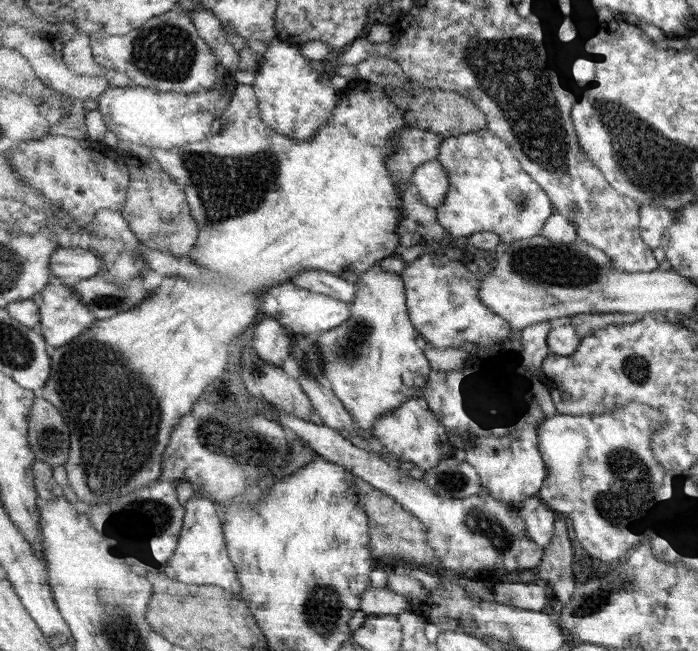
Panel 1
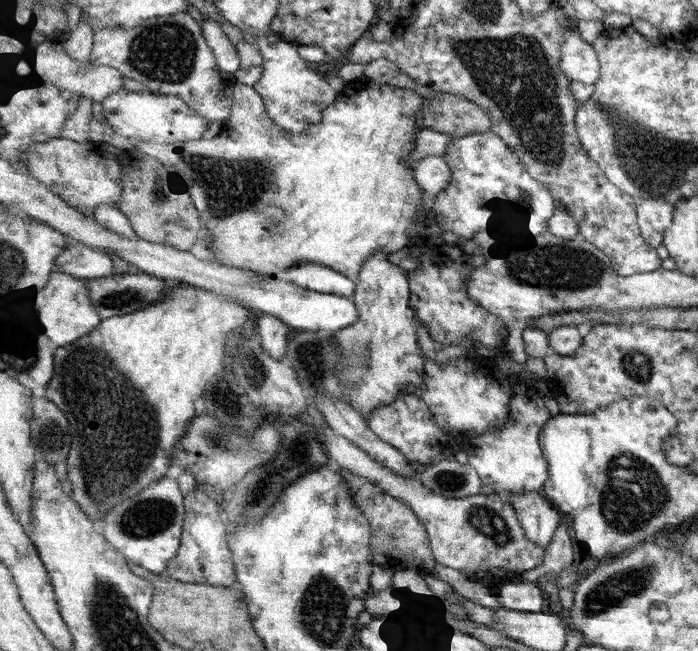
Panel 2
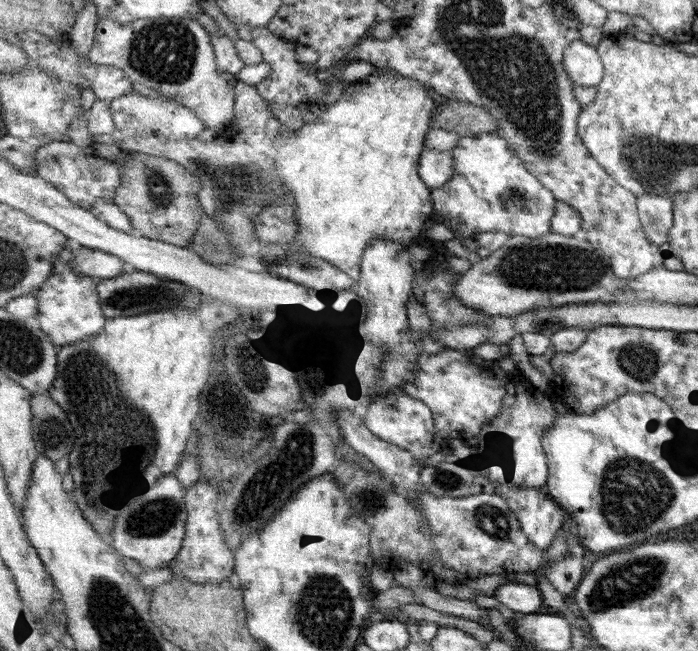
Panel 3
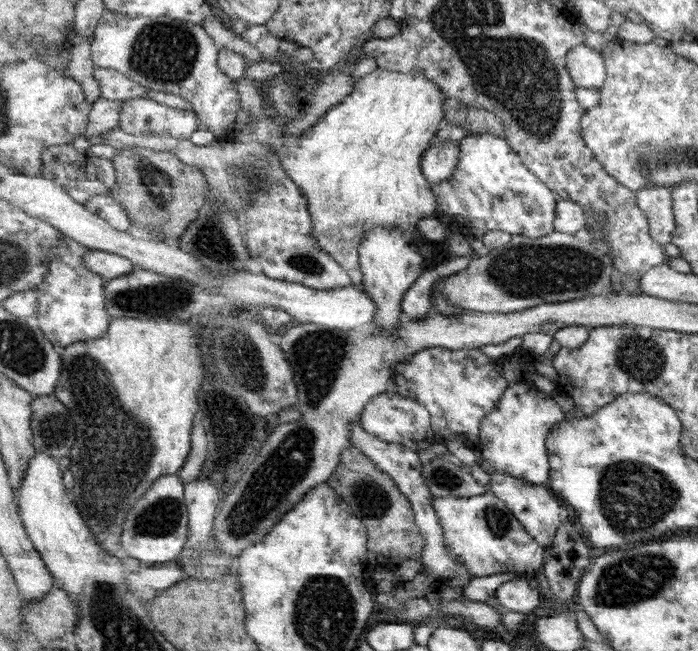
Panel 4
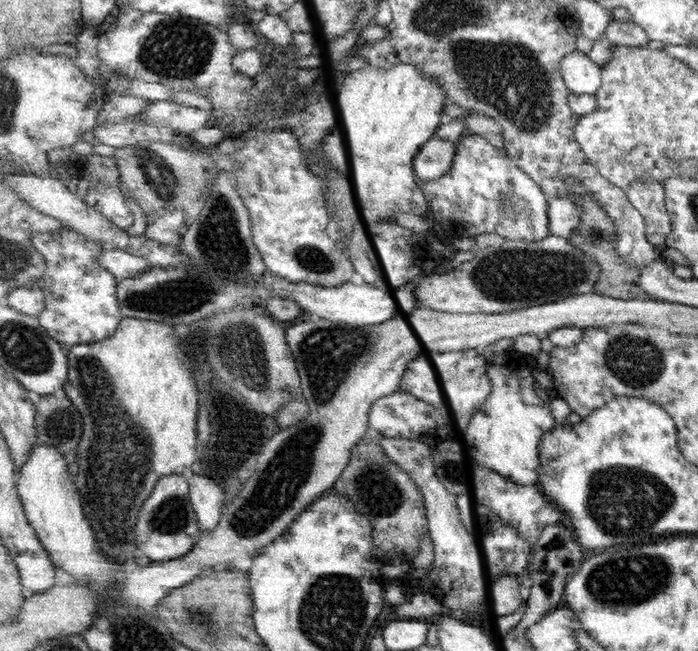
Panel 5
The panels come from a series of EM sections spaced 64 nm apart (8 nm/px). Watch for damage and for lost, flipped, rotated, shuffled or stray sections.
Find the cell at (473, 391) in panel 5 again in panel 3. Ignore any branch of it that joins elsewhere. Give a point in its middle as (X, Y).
(464, 392)

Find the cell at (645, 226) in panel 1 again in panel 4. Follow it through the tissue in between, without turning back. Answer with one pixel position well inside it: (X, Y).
(657, 202)

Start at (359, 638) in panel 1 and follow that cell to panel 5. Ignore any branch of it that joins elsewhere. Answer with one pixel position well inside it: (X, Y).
(408, 635)

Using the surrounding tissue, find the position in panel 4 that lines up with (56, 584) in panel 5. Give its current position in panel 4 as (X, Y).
(51, 586)

